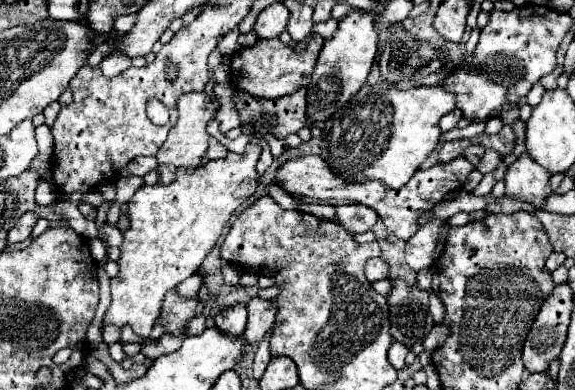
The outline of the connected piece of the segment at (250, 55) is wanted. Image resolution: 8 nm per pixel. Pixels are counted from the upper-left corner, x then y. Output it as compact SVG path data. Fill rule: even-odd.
M313 35L307 49L301 55L293 53L293 49L287 47L285 43L281 43L279 39L259 39L253 47L237 51L233 55L233 59L231 59L233 83L239 91L247 91L253 97L277 99L277 97L291 95L311 83L311 73L315 69L321 47L323 47L321 35Z

